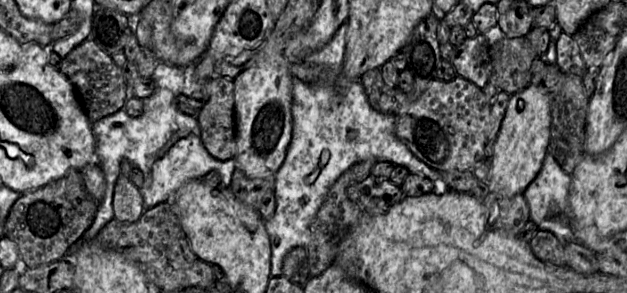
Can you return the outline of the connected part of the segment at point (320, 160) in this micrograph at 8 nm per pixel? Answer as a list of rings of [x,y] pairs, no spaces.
[[[346,21],[326,45],[304,55],[304,62],[324,65],[334,72],[334,83],[308,84],[293,77],[292,137],[275,177],[275,214],[264,222],[271,243],[272,277],[282,276],[284,258],[292,249],[307,249],[311,224],[326,195],[340,175],[354,164],[368,159],[389,161],[429,178],[436,186],[442,183],[441,172],[445,171],[430,168],[396,136],[396,116],[375,111],[361,82],[350,82],[342,76],[348,28]]]

